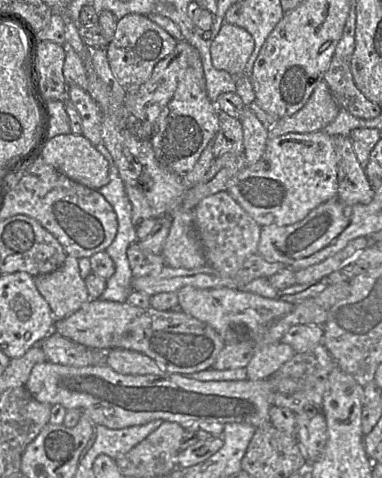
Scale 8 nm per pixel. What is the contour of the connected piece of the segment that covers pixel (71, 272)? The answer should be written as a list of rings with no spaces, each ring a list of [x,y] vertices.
[[[67,256],[55,271],[33,277],[36,288],[48,302],[56,319],[73,314],[91,300],[75,257]]]

